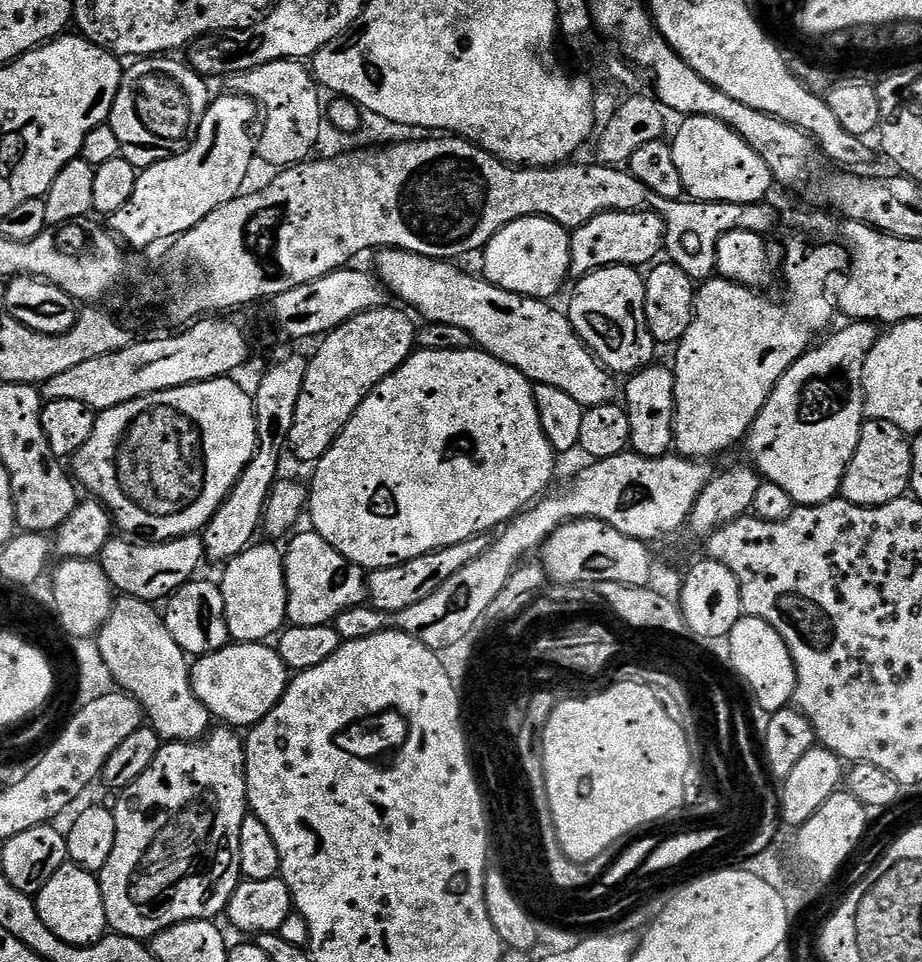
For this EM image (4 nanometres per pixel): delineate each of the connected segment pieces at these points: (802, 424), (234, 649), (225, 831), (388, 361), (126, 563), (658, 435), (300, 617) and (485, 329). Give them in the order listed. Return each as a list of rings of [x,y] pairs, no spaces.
[[[867,320],[848,322],[845,325],[845,328],[837,327],[821,348],[816,346],[805,352],[802,358],[793,362],[790,370],[786,370],[786,374],[782,374],[746,437],[748,460],[752,468],[767,483],[782,486],[782,490],[790,494],[793,505],[796,506],[825,504],[837,499],[844,481],[844,471],[854,458],[854,450],[858,450],[858,438],[866,419],[862,370],[870,350],[882,332],[877,325]]]
[[[230,642],[222,650],[199,657],[191,665],[192,689],[217,721],[236,730],[251,729],[259,720],[266,718],[266,714],[270,714],[270,710],[274,710],[274,706],[284,697],[284,691],[290,683],[290,670],[282,662],[279,651],[275,647],[267,648],[268,646],[264,642]]]
[[[220,726],[209,731],[208,735],[199,742],[181,744],[168,742],[161,747],[160,753],[150,762],[145,770],[133,784],[128,785],[119,793],[120,801],[114,804],[114,826],[116,837],[114,838],[114,850],[106,862],[104,869],[98,874],[100,889],[102,890],[102,902],[106,906],[106,918],[109,929],[115,935],[129,936],[141,942],[151,941],[162,930],[166,930],[175,924],[190,922],[191,920],[217,919],[216,915],[223,913],[228,907],[234,890],[240,885],[240,831],[245,816],[249,815],[248,806],[248,778],[246,775],[246,744],[239,731],[228,726]]]
[[[388,307],[371,308],[338,325],[319,341],[320,349],[311,353],[287,443],[298,459],[322,459],[374,386],[401,368],[417,347],[418,328],[412,325],[409,313],[399,307]]]
[[[199,535],[179,536],[177,540],[162,540],[159,542],[137,542],[132,538],[113,538],[106,542],[106,546],[100,551],[98,562],[117,593],[125,596],[133,596],[139,600],[149,602],[167,601],[172,593],[177,592],[182,585],[188,583],[197,575],[200,563],[205,563],[204,542]]]
[[[658,364],[649,365],[639,372],[629,377],[630,382],[624,386],[624,398],[626,401],[624,407],[630,418],[630,445],[631,451],[637,452],[640,456],[646,458],[658,458],[659,456],[669,455],[673,451],[676,438],[676,379],[675,373],[668,367],[658,366]]]
[[[297,531],[287,541],[288,549],[285,547],[282,552],[288,591],[287,623],[298,626],[332,624],[344,611],[365,603],[366,572],[353,560],[347,560],[341,552],[334,550],[334,546],[330,546],[330,542],[316,531],[307,531]]]
[[[385,248],[377,251],[375,275],[389,293],[392,292],[401,300],[401,305],[409,309],[417,308],[425,317],[425,321],[446,326],[458,326],[458,330],[466,330],[470,334],[473,345],[479,346],[494,358],[517,368],[533,385],[545,384],[558,386],[585,408],[594,405],[613,403],[620,394],[617,377],[608,371],[595,355],[581,342],[580,336],[569,322],[567,315],[560,309],[551,308],[551,303],[535,300],[529,296],[519,296],[510,290],[502,290],[489,284],[479,275],[467,276],[456,269],[457,265],[442,260],[431,260],[413,252],[403,252],[401,248]]]

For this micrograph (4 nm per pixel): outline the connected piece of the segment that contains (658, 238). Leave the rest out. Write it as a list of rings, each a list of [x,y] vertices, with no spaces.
[[[643,210],[639,212],[603,212],[590,218],[590,222],[586,222],[581,228],[575,229],[571,237],[571,275],[576,278],[610,266],[630,266],[640,270],[643,269],[643,264],[651,265],[657,259],[655,256],[665,251],[664,220],[656,212]]]

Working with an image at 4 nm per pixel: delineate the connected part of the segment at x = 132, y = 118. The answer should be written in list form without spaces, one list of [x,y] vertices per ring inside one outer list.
[[[140,58],[127,65],[120,81],[120,89],[114,98],[107,124],[114,130],[120,143],[120,156],[129,160],[137,170],[154,166],[158,160],[168,160],[186,151],[192,145],[202,118],[210,103],[209,81],[201,76],[191,64],[180,58]]]

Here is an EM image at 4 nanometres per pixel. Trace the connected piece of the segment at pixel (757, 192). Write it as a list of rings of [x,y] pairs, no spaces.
[[[685,116],[679,122],[680,129],[677,130],[676,137],[671,137],[670,143],[678,174],[682,174],[685,193],[691,199],[703,200],[705,204],[758,204],[774,188],[770,166],[729,124],[723,124],[718,122],[718,118],[709,116]]]

